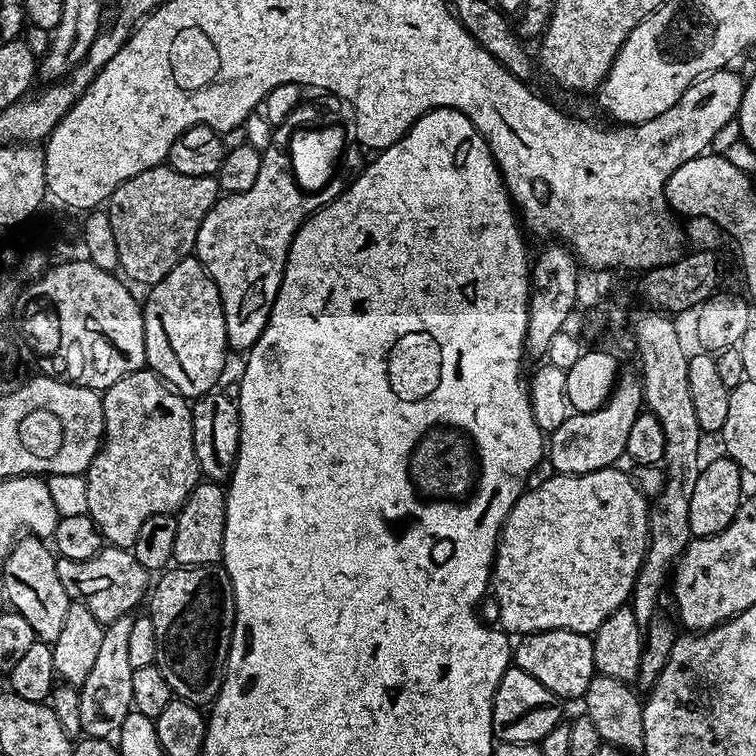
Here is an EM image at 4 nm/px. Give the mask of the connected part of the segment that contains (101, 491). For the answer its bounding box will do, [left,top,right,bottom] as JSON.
[84,366,200,549]

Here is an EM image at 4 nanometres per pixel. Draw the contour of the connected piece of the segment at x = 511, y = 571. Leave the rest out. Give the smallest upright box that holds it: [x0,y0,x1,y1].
[490,466,650,634]

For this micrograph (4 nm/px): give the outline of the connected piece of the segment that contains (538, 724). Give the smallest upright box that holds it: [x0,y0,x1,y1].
[491,666,564,743]

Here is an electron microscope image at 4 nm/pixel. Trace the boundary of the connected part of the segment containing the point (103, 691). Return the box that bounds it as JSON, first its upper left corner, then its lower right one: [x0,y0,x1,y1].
[79,616,134,740]

